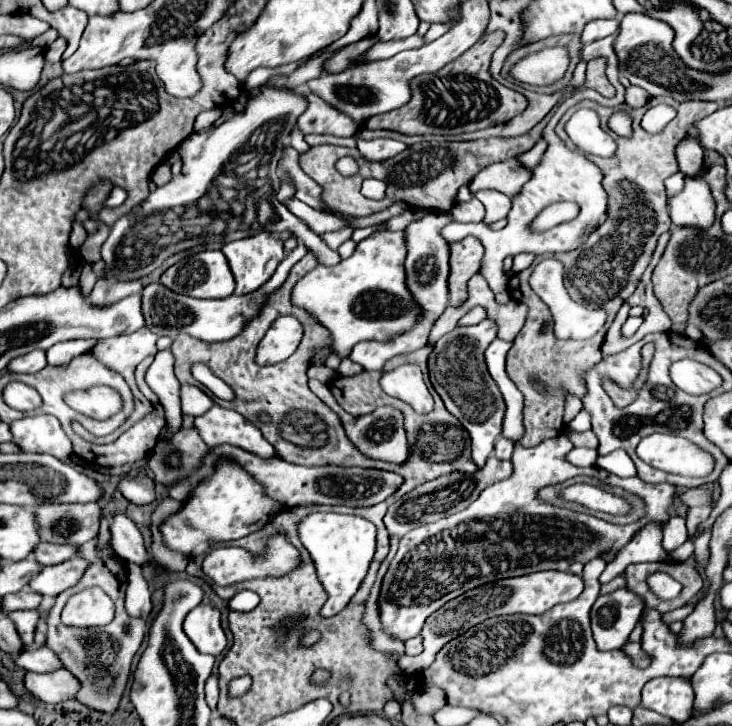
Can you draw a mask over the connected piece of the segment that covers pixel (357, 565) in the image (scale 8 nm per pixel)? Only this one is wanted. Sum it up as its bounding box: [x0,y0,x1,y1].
[297,513,377,617]

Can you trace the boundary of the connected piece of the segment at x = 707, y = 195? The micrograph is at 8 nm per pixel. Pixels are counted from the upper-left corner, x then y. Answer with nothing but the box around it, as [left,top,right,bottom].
[669,171,715,231]

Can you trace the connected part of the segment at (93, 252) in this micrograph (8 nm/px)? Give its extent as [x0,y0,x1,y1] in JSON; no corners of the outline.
[79,221,109,263]

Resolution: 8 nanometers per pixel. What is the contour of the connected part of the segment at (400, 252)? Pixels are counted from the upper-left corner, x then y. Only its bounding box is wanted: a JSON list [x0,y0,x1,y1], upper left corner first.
[293,229,421,357]

